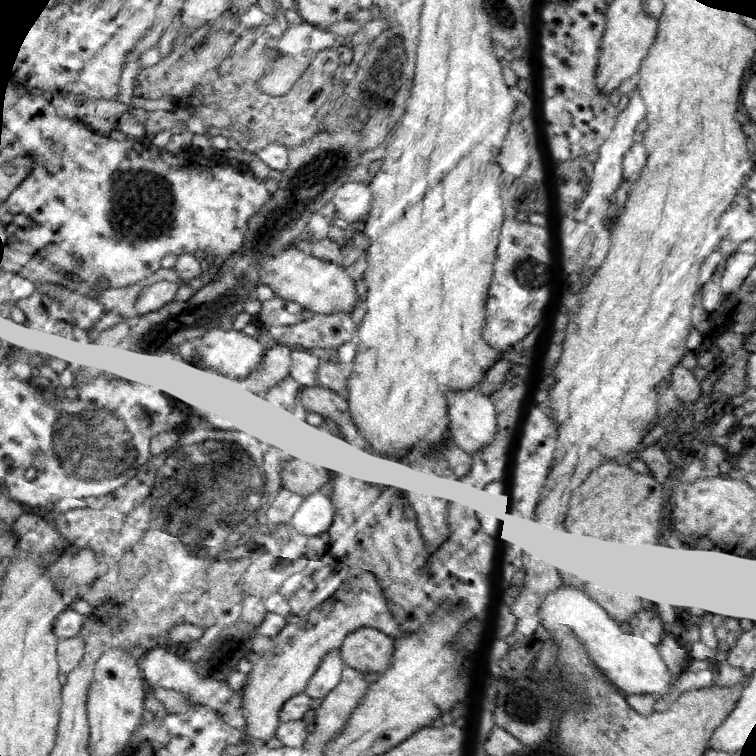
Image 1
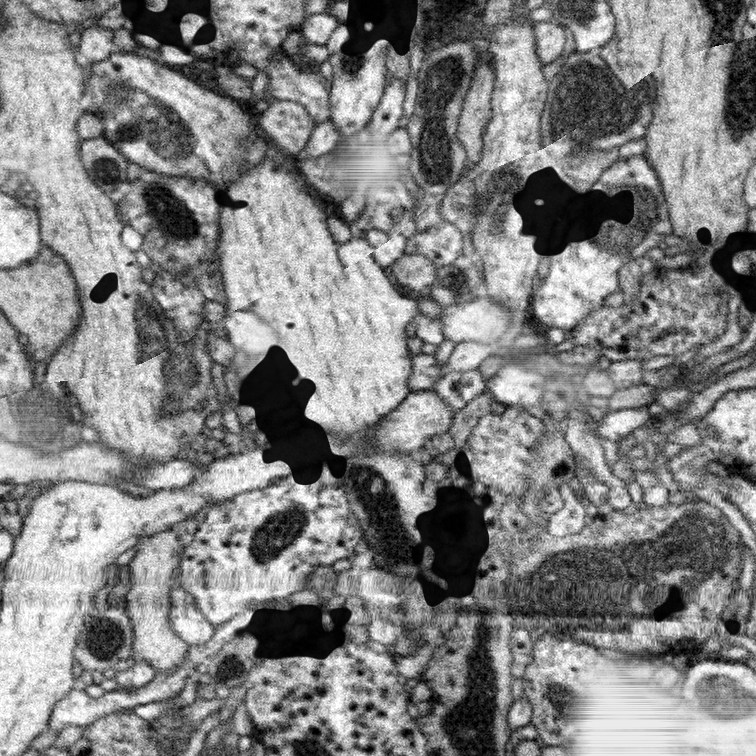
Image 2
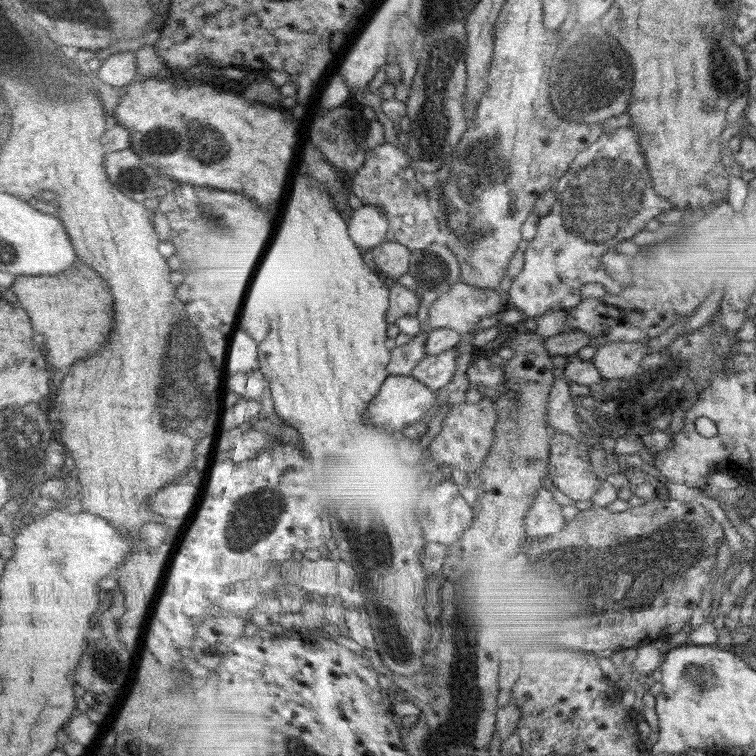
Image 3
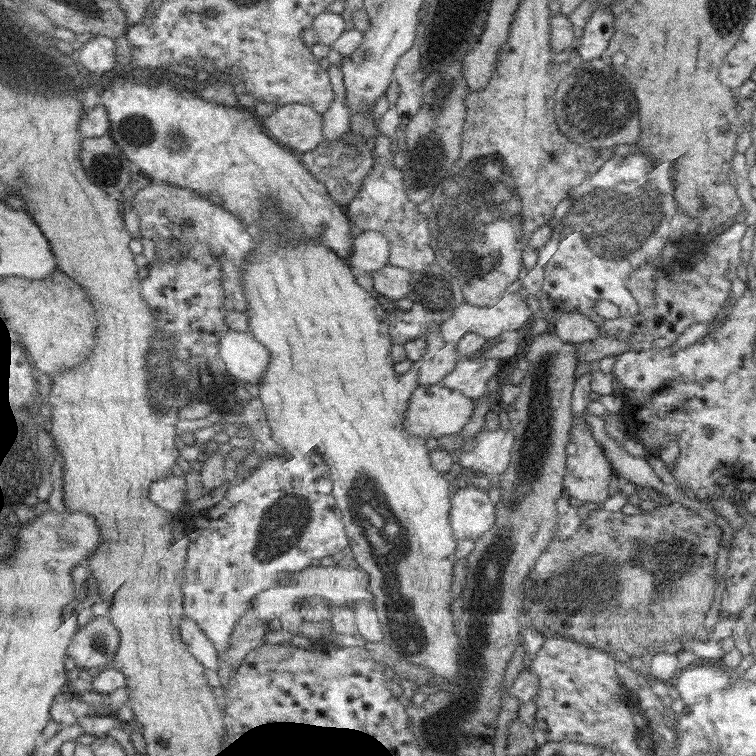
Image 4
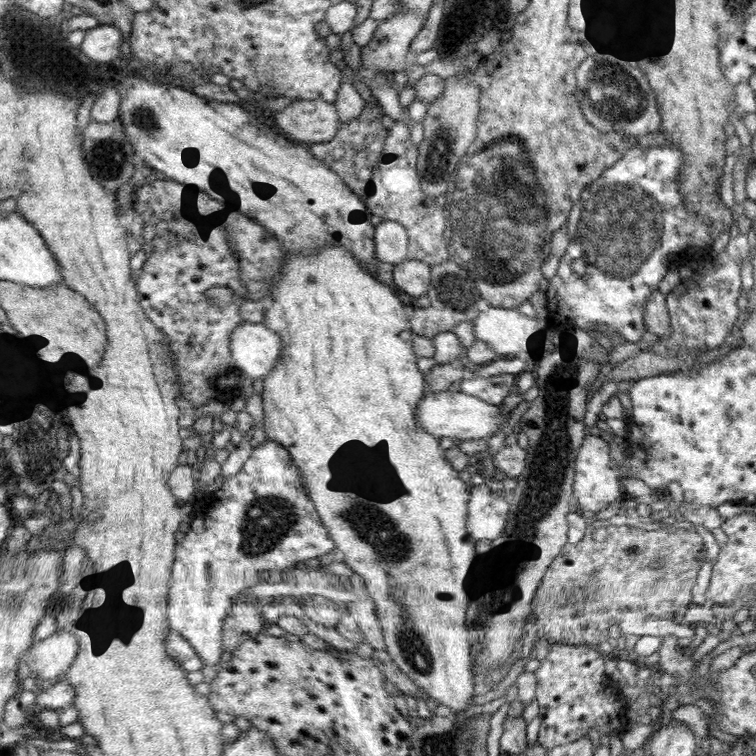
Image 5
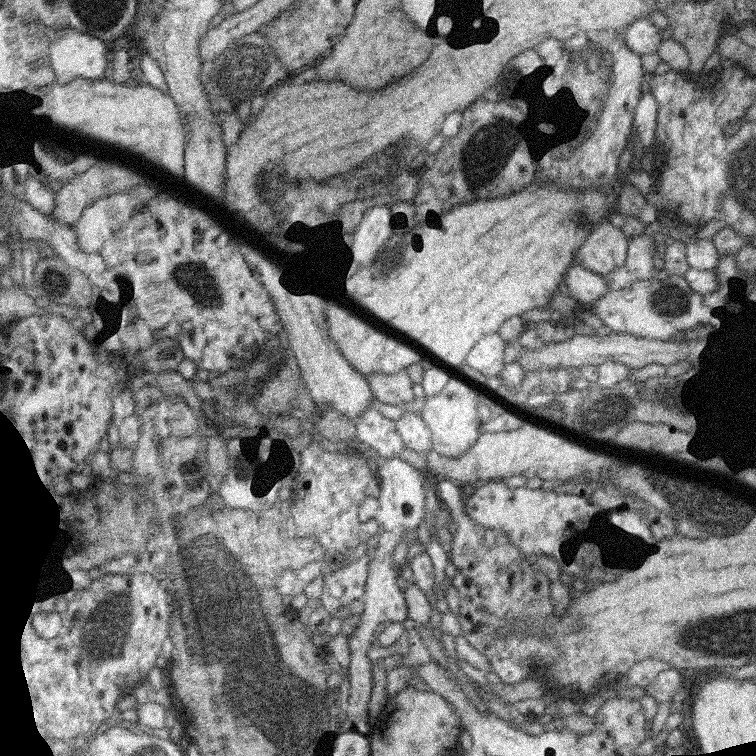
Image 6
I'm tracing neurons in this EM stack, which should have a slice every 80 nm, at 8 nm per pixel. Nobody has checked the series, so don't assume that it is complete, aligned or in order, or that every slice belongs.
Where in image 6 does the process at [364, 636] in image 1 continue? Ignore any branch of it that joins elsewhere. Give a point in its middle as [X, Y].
[604, 250]

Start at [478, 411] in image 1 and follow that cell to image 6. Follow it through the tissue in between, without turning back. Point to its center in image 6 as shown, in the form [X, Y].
[375, 229]

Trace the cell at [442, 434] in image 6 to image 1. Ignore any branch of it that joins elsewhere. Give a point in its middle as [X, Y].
[234, 354]

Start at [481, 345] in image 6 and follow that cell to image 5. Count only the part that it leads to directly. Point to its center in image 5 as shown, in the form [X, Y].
[392, 241]

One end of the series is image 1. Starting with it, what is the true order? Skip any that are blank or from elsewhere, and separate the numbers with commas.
1, 5, 4, 3, 2, 6

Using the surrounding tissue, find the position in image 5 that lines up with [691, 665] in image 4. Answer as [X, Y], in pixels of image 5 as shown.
[671, 646]

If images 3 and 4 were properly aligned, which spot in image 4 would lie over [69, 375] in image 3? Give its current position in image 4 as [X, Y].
[54, 374]

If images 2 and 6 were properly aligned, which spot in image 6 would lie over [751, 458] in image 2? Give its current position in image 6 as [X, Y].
[390, 741]

